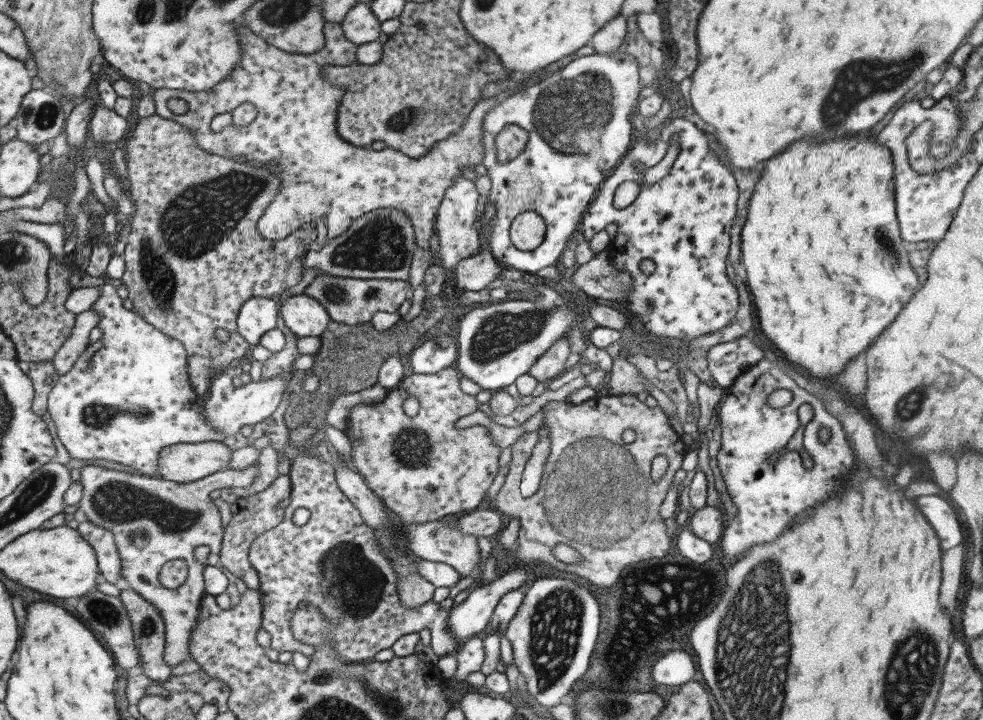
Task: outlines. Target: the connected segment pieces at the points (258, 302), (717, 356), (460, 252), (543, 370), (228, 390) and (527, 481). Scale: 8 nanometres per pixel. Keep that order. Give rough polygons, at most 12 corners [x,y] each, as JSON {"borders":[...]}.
{"borders":[[[253,297],[237,330],[251,346],[277,327],[278,299]],[[746,337],[716,344],[705,356],[724,388],[763,359]],[[458,176],[436,212],[445,270],[480,251],[476,183]],[[561,339],[544,352],[528,374],[538,382],[553,380],[574,359]],[[292,369],[233,386],[216,373],[204,419],[227,437],[283,408]],[[541,425],[538,443],[522,475],[524,498],[538,492],[550,452],[550,430]]]}

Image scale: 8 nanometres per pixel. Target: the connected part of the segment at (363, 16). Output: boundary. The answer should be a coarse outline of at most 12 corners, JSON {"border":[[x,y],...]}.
{"border":[[356,3],[340,23],[357,45],[378,41],[381,22],[367,3]]}

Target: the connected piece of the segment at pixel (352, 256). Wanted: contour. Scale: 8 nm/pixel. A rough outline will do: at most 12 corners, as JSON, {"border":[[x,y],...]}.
{"border":[[362,214],[303,266],[340,278],[408,280],[412,219]]}

